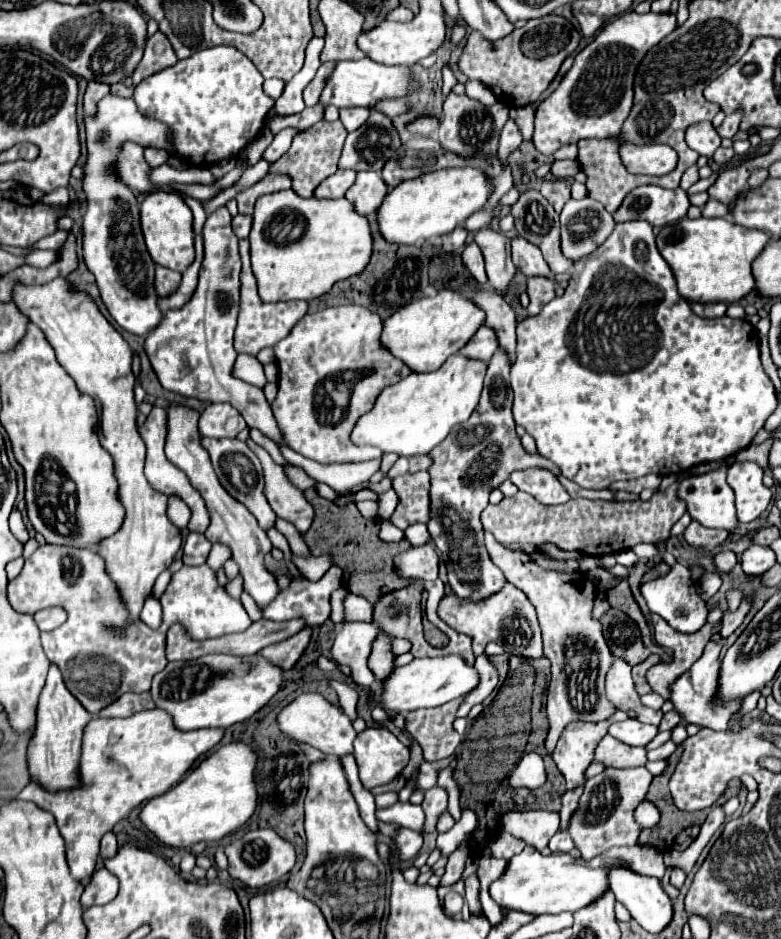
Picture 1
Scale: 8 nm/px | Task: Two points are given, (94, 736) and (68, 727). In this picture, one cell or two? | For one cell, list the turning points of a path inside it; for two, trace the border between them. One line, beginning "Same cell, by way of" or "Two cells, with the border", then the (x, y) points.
Two cells, with the border (30, 781), (39, 783), (43, 790), (52, 793), (75, 790), (76, 787), (79, 787), (81, 785), (79, 766), (83, 734), (87, 724), (94, 717)

